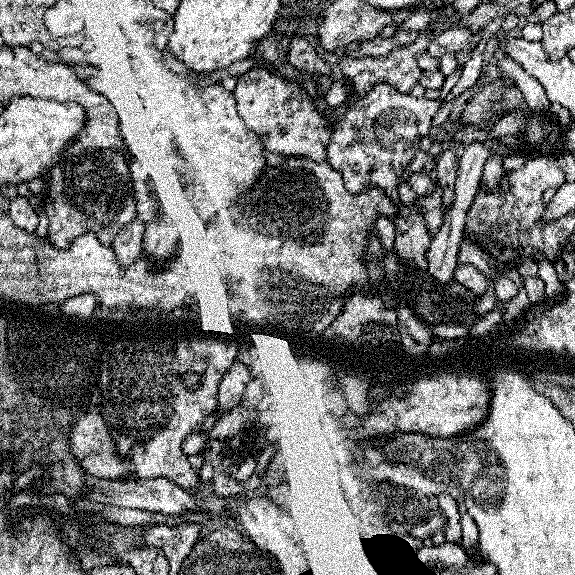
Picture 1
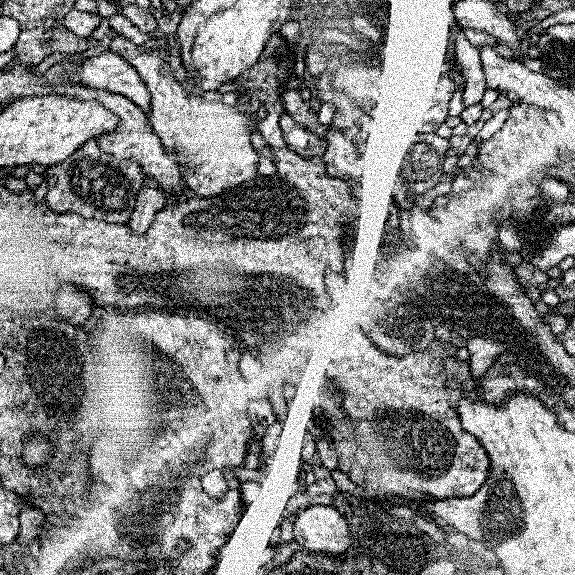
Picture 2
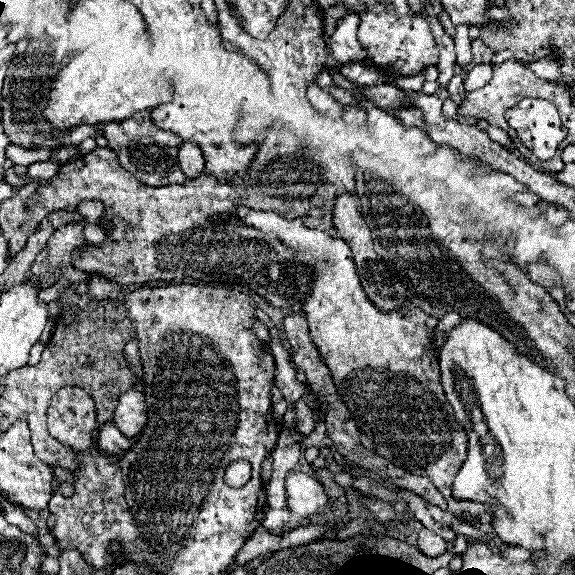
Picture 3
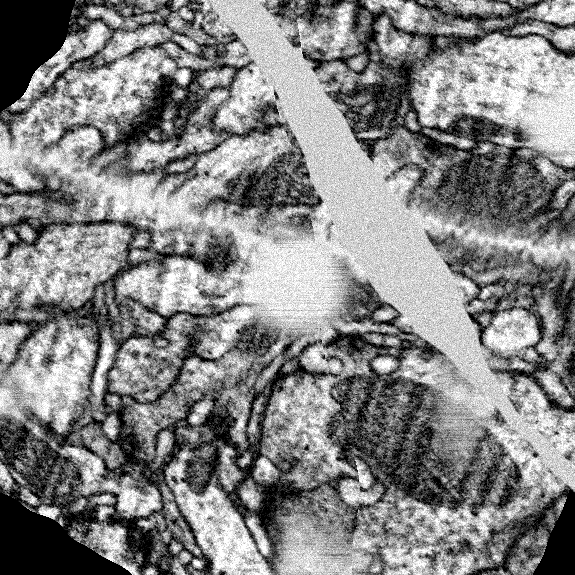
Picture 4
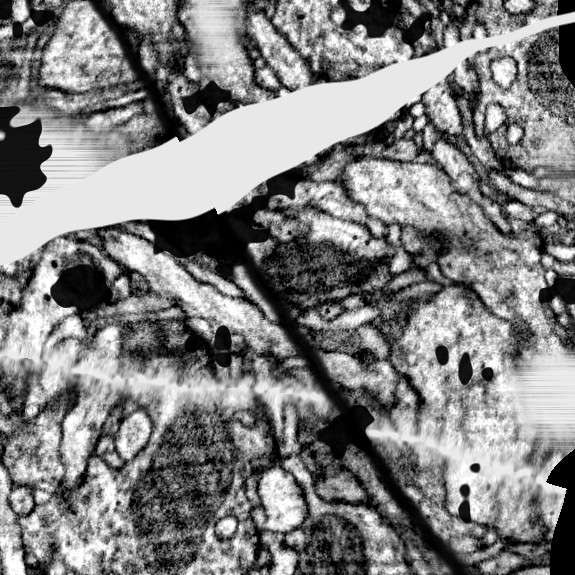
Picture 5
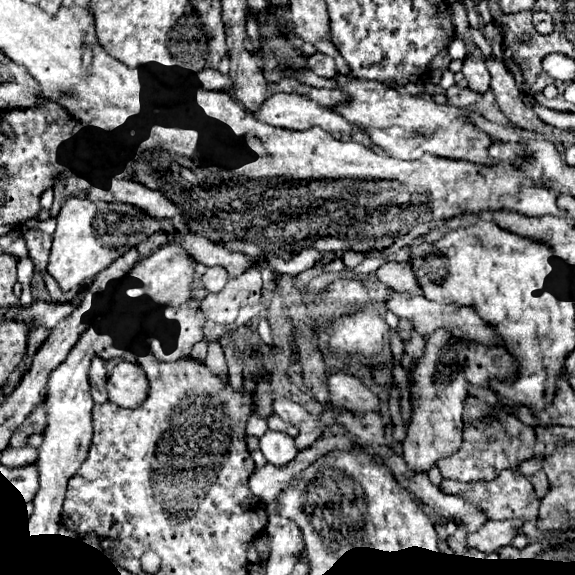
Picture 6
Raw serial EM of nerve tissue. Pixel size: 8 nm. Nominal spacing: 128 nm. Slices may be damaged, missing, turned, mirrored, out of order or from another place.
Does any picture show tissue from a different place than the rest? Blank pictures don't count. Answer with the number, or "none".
none

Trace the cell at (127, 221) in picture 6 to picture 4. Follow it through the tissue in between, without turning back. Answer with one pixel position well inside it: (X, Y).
(241, 573)

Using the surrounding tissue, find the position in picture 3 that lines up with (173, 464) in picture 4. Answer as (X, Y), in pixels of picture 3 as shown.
(76, 220)

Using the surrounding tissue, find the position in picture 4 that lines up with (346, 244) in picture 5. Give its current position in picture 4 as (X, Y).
(254, 179)

